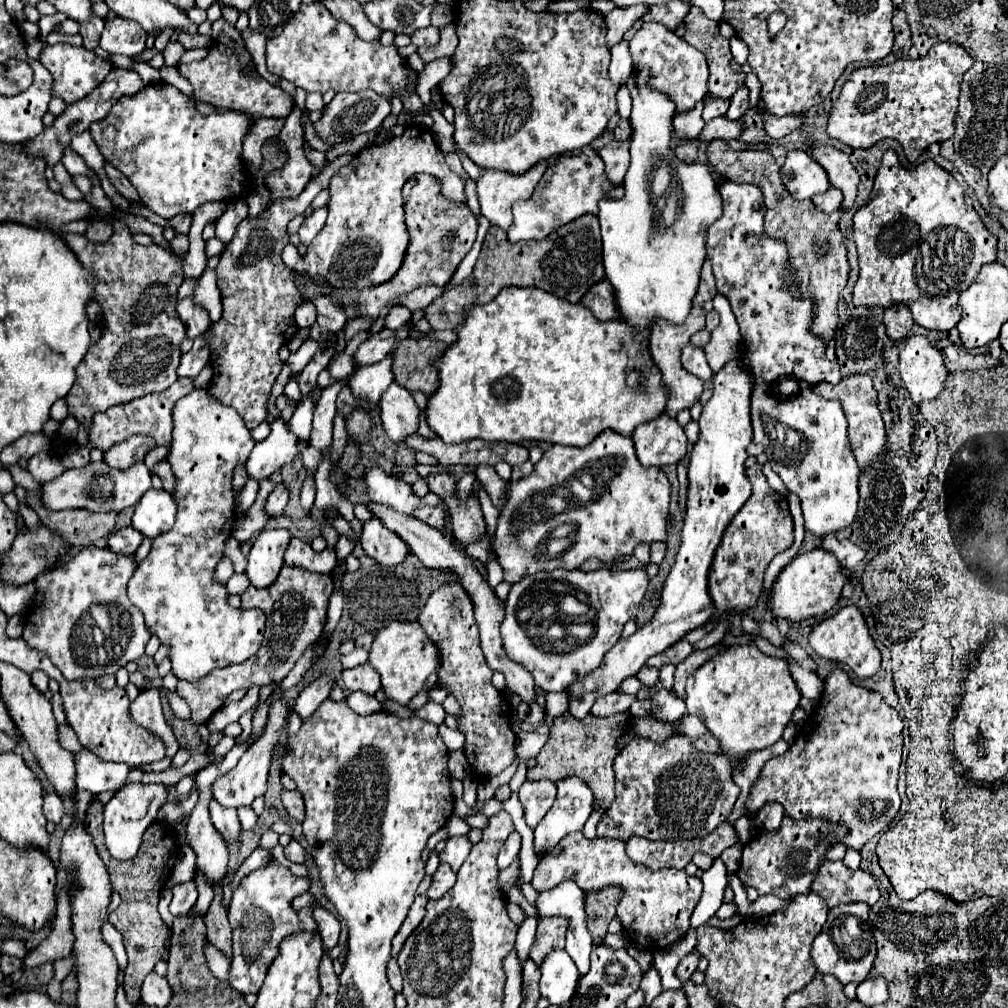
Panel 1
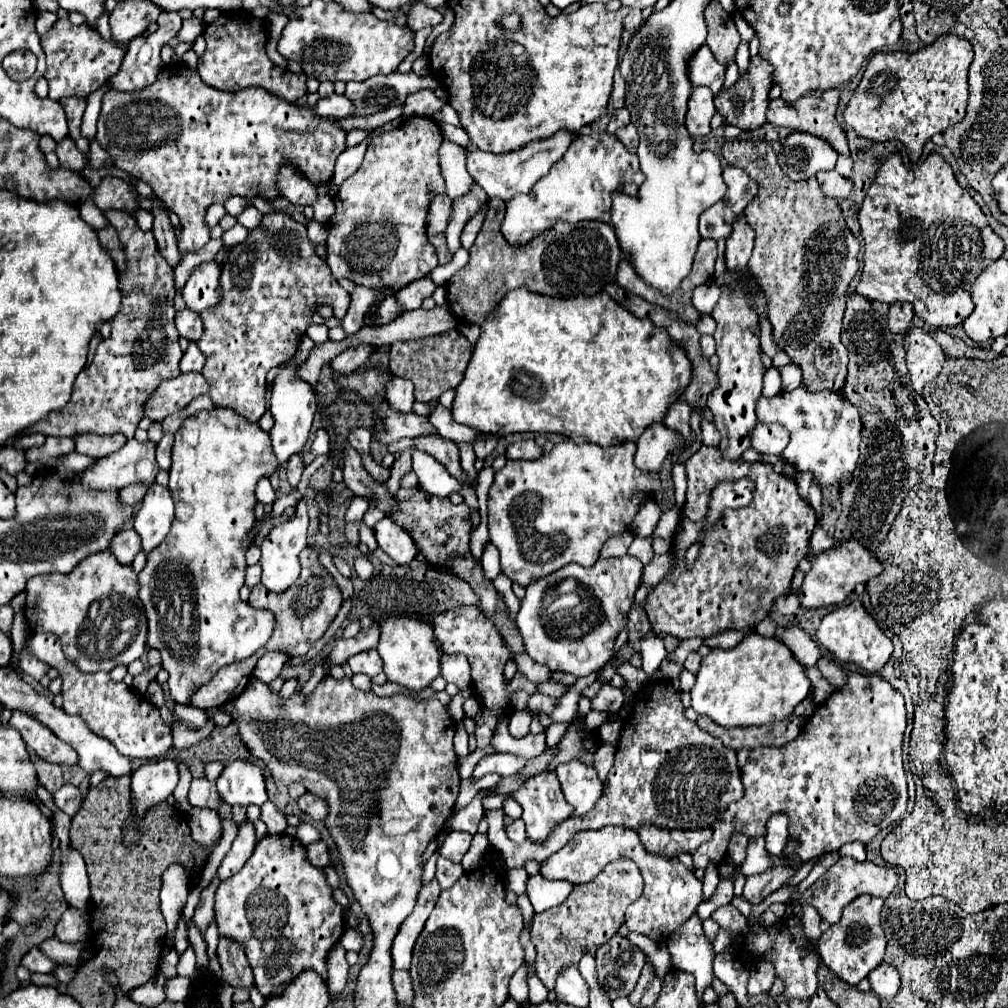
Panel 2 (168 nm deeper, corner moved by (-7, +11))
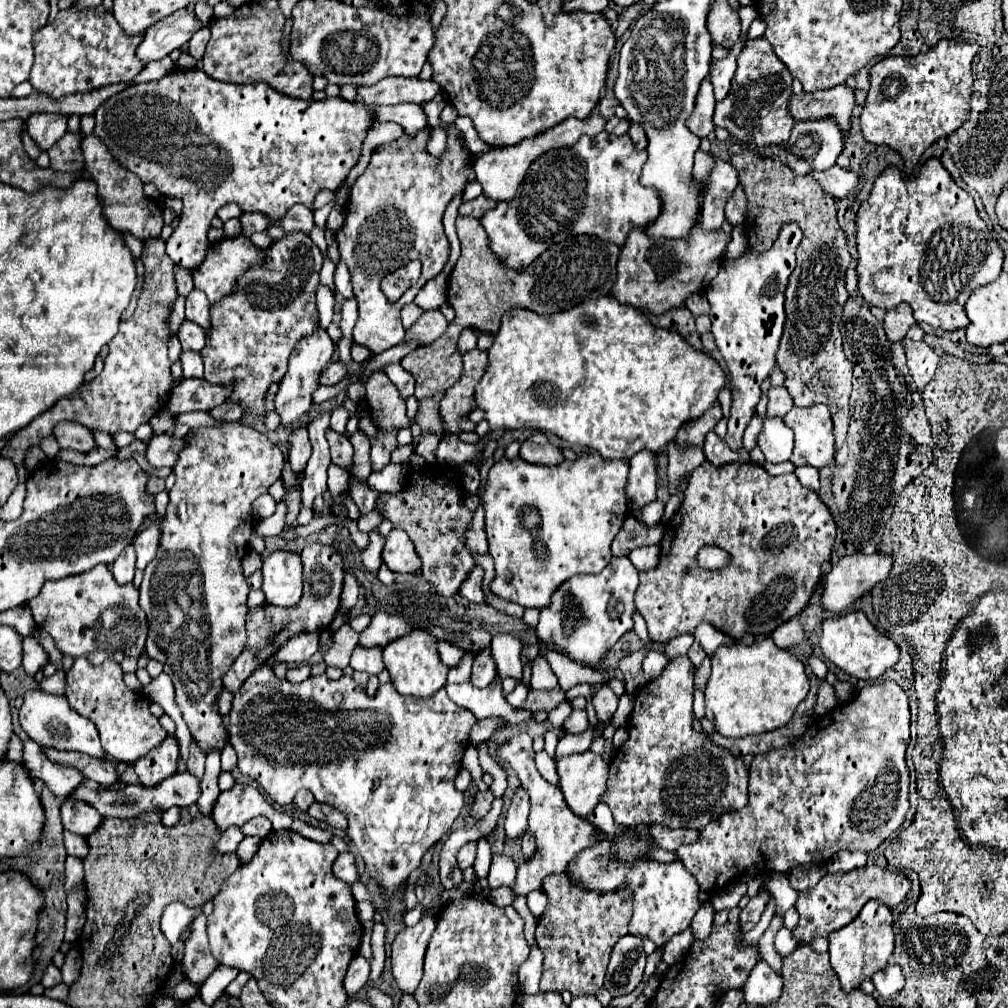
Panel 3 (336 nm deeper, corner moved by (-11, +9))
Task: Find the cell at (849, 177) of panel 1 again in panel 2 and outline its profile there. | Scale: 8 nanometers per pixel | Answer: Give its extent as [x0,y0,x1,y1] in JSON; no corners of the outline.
[768,89,850,155]

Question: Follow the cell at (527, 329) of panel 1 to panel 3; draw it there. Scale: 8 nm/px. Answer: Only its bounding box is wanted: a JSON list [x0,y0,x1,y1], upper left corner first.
[474,295,726,461]

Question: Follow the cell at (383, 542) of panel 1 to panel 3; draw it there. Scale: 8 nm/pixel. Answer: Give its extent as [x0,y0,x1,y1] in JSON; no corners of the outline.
[382,529,422,573]

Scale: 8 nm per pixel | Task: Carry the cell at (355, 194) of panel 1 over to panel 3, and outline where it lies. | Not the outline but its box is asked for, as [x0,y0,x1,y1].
[336,125,474,353]

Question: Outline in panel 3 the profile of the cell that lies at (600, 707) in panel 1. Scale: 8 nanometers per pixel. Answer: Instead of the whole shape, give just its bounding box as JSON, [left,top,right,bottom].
[592,683,618,721]

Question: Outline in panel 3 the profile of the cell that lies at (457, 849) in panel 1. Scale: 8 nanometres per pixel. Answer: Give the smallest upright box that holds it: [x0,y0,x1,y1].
[458,843,476,869]

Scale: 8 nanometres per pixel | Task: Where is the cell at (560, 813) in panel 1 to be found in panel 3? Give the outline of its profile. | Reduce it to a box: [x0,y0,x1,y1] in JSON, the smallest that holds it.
[556,751,608,819]

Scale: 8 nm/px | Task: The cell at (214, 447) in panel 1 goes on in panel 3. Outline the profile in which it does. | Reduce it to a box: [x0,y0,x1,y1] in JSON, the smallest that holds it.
[140,421,284,753]

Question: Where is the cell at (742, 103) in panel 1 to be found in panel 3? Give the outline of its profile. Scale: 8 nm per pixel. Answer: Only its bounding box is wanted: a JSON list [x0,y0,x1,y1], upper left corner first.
[738,6,758,43]

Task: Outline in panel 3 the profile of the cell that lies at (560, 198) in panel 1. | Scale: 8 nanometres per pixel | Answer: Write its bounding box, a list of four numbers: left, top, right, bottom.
[480,131,660,269]

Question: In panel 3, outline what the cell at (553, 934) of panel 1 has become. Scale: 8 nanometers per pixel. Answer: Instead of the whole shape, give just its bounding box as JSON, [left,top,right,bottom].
[536,875,632,995]

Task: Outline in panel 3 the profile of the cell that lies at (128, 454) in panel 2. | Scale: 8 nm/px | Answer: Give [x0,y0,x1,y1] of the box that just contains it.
[146,435,184,467]

